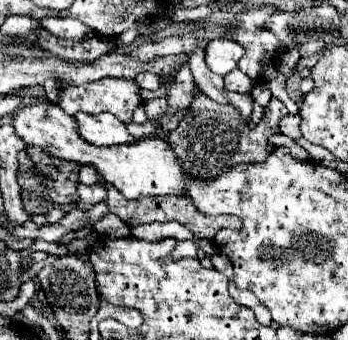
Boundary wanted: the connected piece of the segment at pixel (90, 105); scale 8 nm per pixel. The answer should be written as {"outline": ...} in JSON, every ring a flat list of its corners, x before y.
{"outline":[[101,79,79,87,63,87,59,107,69,115,83,113,113,113,123,123,129,123,133,111,141,105,141,87,127,79]]}

